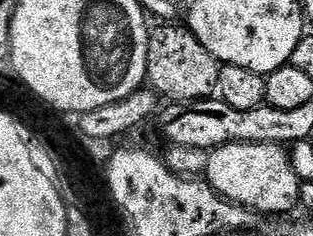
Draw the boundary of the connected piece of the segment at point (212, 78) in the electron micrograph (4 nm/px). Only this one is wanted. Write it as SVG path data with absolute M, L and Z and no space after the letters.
M159 25L163 26L151 30L147 49L147 82L150 89L171 104L190 104L210 99L219 88L221 63L186 25Z

